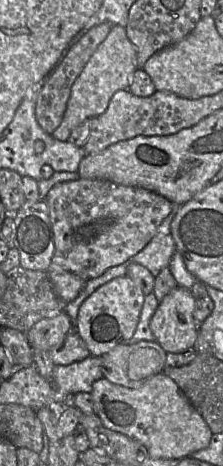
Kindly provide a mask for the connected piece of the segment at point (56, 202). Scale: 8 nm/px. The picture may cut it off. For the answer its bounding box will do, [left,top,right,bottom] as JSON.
[46,179,173,280]

